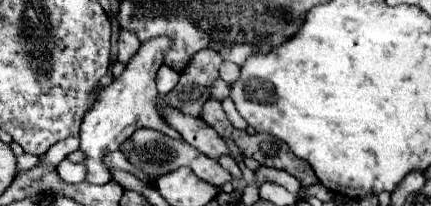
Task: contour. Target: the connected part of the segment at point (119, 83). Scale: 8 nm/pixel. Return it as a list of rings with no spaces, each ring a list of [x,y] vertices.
[[[152,38],[152,42],[144,42],[140,50],[132,56],[126,70],[120,78],[114,78],[110,86],[104,88],[104,94],[98,98],[96,106],[84,116],[80,126],[80,152],[84,152],[86,166],[86,182],[90,184],[108,184],[112,180],[108,166],[104,164],[104,156],[120,150],[122,142],[126,142],[134,130],[138,128],[156,128],[174,139],[181,139],[180,134],[168,126],[154,108],[156,100],[156,72],[162,66],[164,50],[168,50],[168,38]]]

